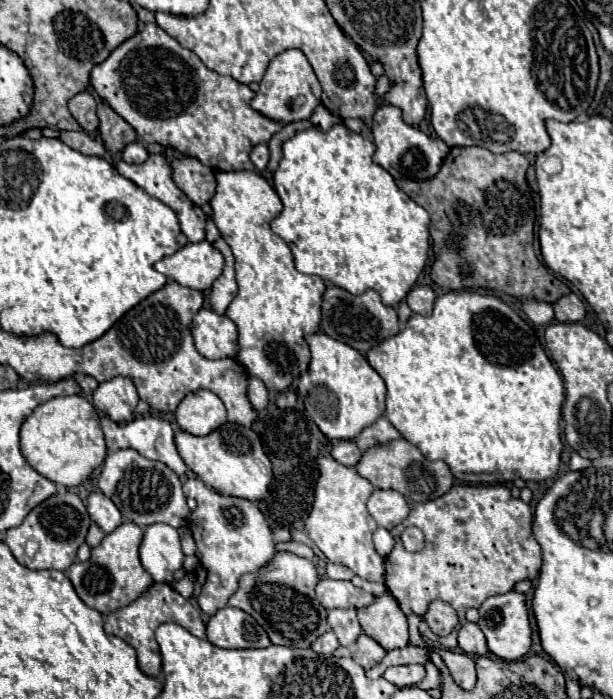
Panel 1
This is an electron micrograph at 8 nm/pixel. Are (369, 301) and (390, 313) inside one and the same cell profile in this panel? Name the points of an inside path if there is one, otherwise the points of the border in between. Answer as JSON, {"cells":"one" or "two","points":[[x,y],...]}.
{"cells":"one","points":[[390,314]]}

